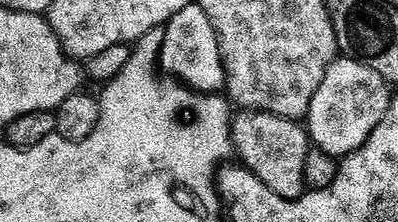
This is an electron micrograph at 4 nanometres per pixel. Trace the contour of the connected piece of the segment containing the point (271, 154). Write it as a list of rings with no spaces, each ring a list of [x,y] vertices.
[[[238,112],[232,118],[232,146],[238,149],[241,165],[255,174],[276,196],[294,202],[307,193],[306,161],[312,143],[301,121],[265,112]]]

